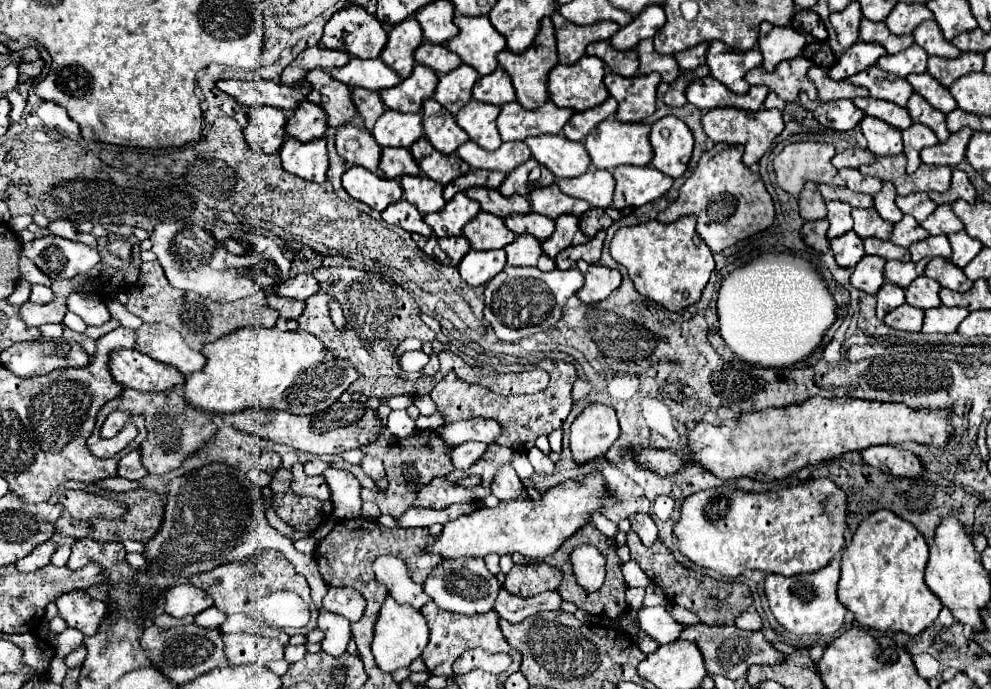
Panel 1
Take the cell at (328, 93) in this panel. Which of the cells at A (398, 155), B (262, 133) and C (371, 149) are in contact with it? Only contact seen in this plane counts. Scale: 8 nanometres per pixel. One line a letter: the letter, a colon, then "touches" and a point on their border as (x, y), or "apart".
A: apart
B: apart
C: touches (347, 121)

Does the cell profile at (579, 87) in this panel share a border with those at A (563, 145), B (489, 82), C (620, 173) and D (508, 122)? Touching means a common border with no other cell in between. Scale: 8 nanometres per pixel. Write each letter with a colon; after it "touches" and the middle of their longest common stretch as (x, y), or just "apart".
A: apart
B: apart
C: apart
D: touches (562, 107)

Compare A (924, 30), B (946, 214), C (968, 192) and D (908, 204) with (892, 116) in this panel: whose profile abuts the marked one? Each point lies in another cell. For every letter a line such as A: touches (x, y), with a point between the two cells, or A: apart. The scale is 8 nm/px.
A: apart
B: apart
C: apart
D: apart

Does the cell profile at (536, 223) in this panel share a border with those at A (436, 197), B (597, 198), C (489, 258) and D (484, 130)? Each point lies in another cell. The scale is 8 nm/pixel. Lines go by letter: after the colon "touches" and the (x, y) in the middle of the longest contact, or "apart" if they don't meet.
A: apart
B: apart
C: apart
D: apart

